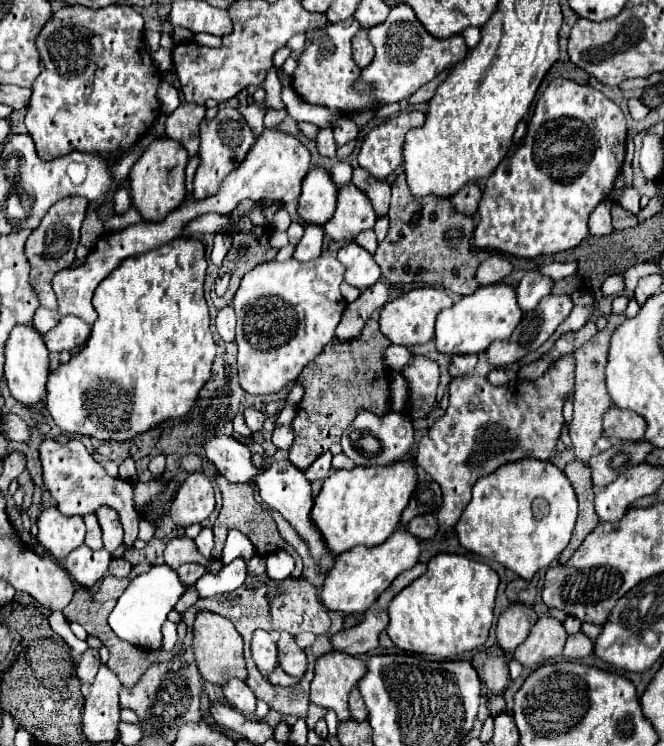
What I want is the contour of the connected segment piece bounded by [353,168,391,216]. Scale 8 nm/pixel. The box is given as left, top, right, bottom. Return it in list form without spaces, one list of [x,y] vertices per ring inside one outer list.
[[[363,168],[353,170],[353,184],[361,188],[361,192],[367,194],[367,198],[373,204],[373,210],[377,216],[385,216],[389,210],[389,198],[391,198],[391,186],[385,180],[377,180],[369,176]]]

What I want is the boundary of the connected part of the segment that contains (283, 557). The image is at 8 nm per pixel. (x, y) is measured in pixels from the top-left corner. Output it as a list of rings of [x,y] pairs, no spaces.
[[[277,550],[265,556],[267,562],[267,576],[271,580],[285,580],[293,572],[293,558],[285,550]]]

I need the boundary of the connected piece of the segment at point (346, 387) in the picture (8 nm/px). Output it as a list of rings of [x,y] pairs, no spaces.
[[[369,320],[361,336],[347,342],[331,342],[323,352],[303,368],[299,380],[305,384],[305,396],[297,404],[297,416],[293,420],[295,440],[289,448],[289,460],[299,468],[307,470],[319,454],[327,452],[331,444],[339,442],[343,428],[351,424],[355,412],[369,410],[379,416],[389,412],[389,374],[385,370],[381,350],[391,342],[379,332],[379,324]]]

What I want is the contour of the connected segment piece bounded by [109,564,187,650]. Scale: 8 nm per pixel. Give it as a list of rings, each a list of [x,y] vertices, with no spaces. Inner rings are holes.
[[[165,564],[151,566],[149,572],[139,574],[129,582],[127,590],[121,594],[115,610],[109,616],[109,626],[121,640],[127,640],[145,650],[161,650],[161,642],[163,642],[161,626],[165,624],[167,614],[173,610],[173,606],[179,602],[185,590],[187,588],[181,584],[175,570],[171,570]]]

